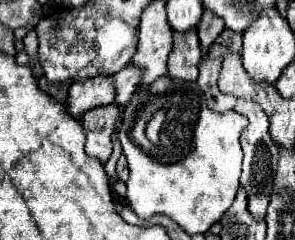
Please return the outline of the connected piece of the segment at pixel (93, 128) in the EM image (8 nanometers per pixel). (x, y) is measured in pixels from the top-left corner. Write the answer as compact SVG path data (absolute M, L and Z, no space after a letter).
M106 105L100 109L96 107L80 119L86 133L86 153L102 163L106 163L112 153L110 137L114 131L114 119L118 117L118 111L120 107L116 105Z

